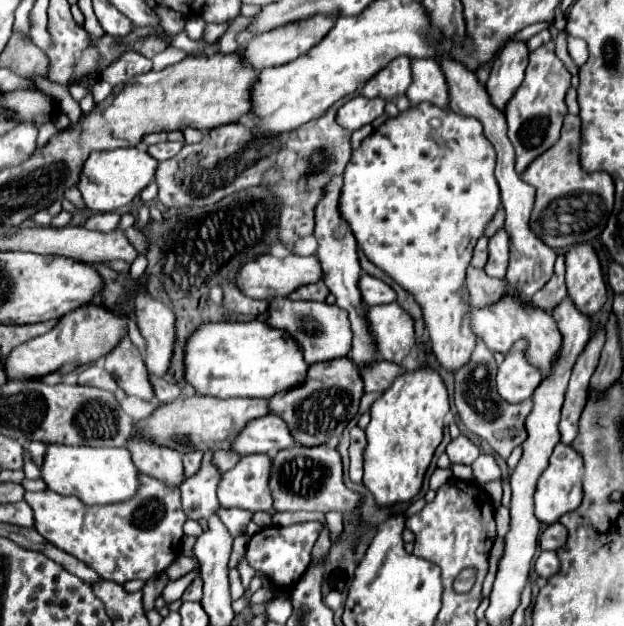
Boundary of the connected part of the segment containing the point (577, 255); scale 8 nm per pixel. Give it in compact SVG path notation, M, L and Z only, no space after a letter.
M590 244L570 246L566 252L566 286L582 314L594 316L606 302L606 282L596 250Z

